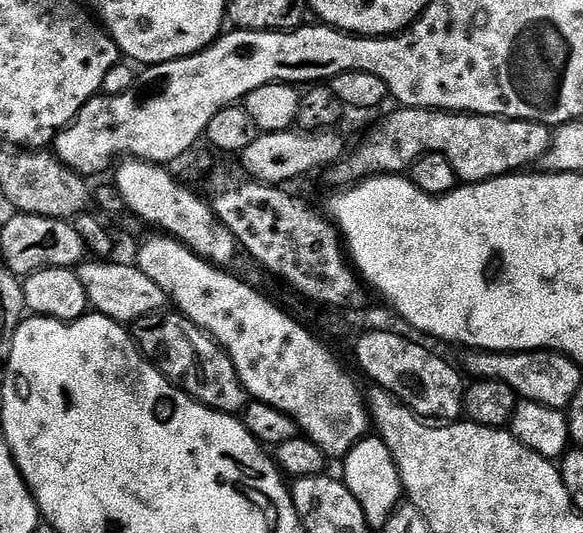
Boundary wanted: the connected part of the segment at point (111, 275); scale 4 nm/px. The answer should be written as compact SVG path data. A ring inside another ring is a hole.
M87 259L78 266L77 272L81 283L85 283L88 306L103 317L120 323L134 323L168 308L165 291L157 287L155 280L145 275L138 264L118 265L115 259Z

